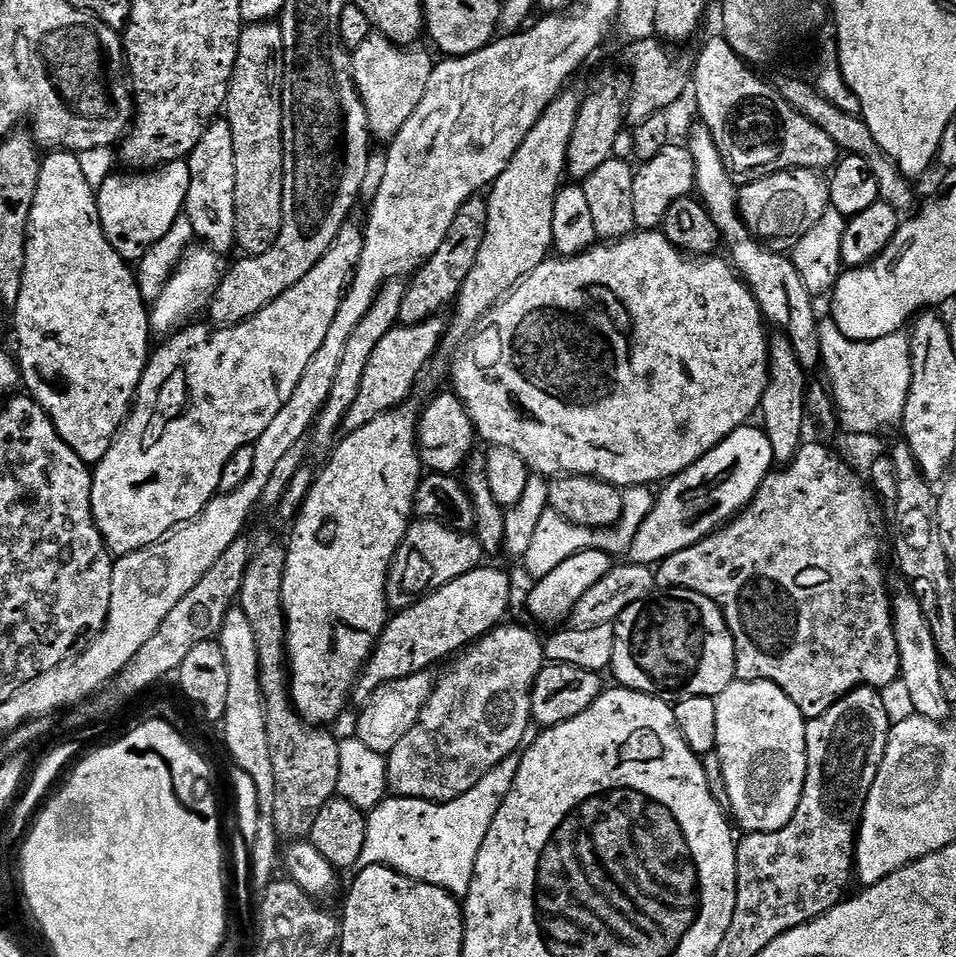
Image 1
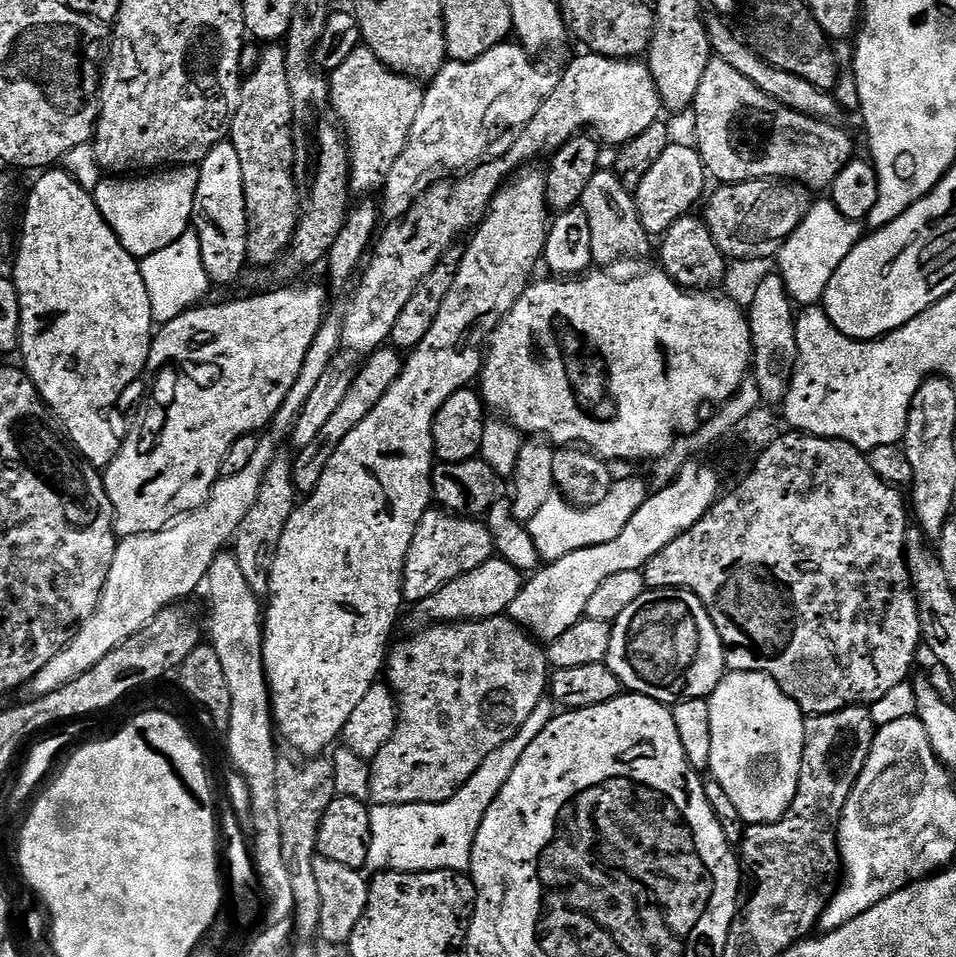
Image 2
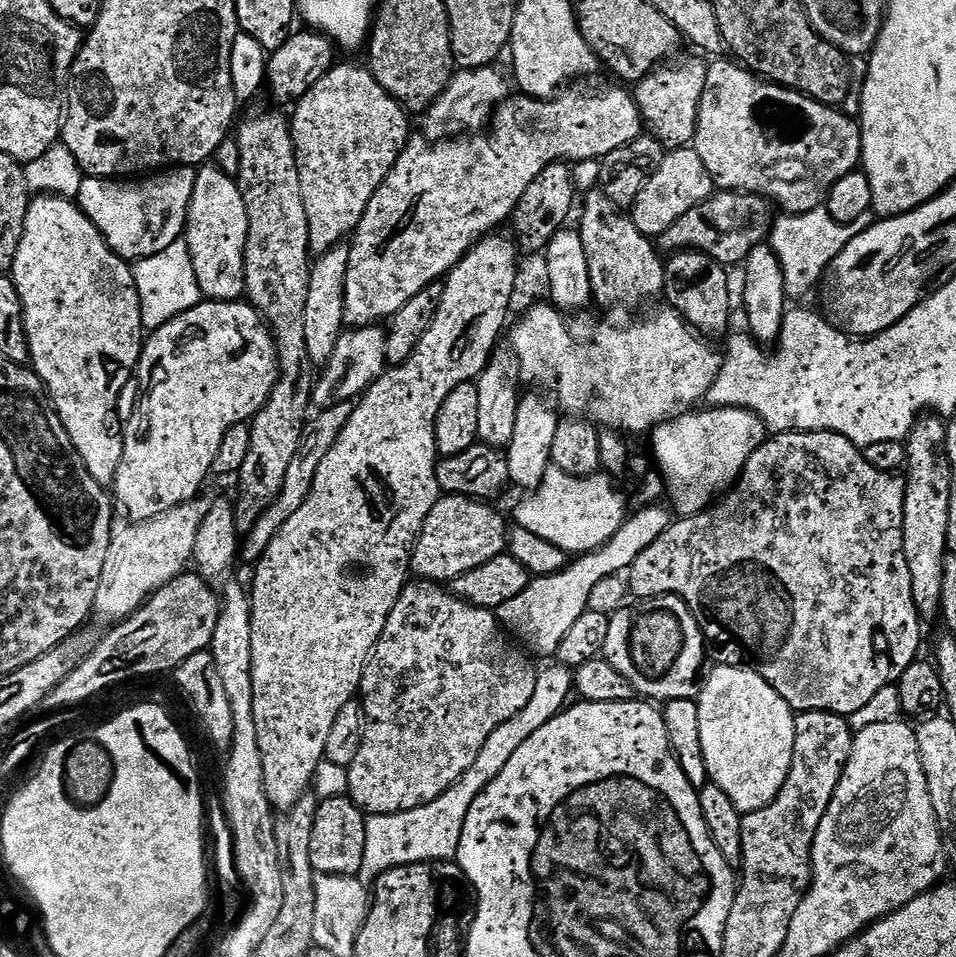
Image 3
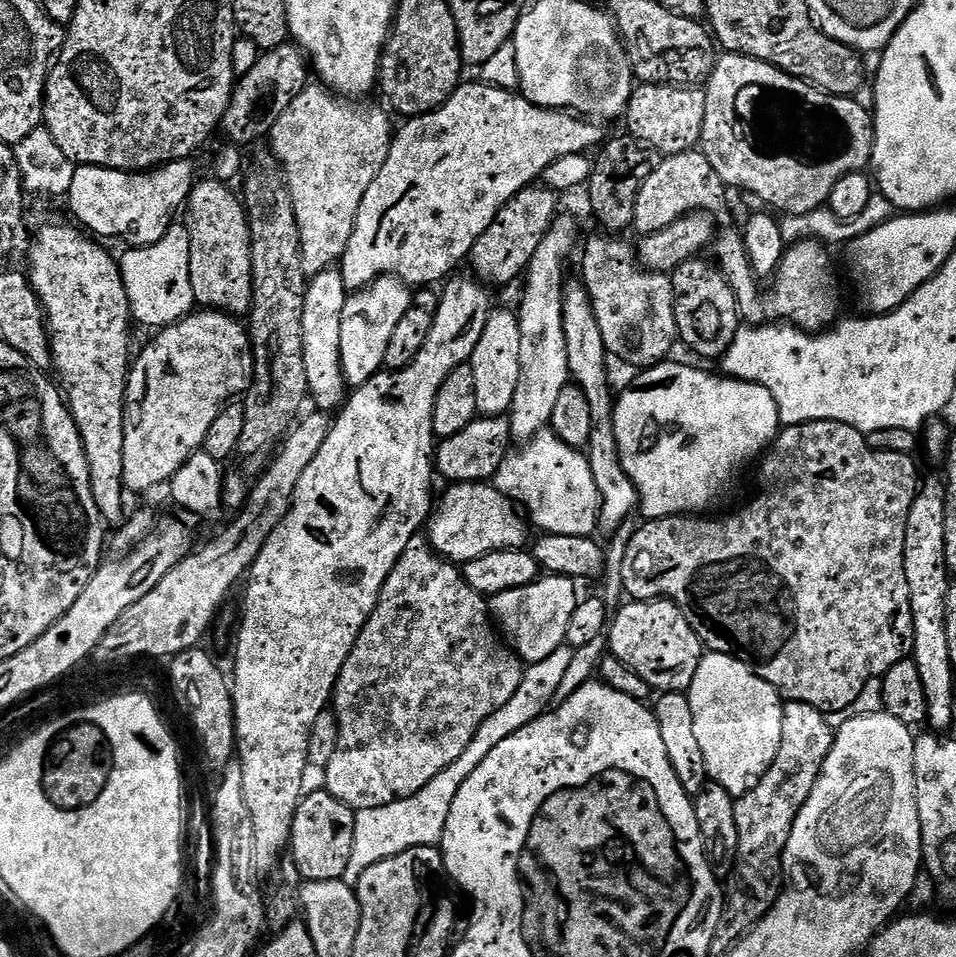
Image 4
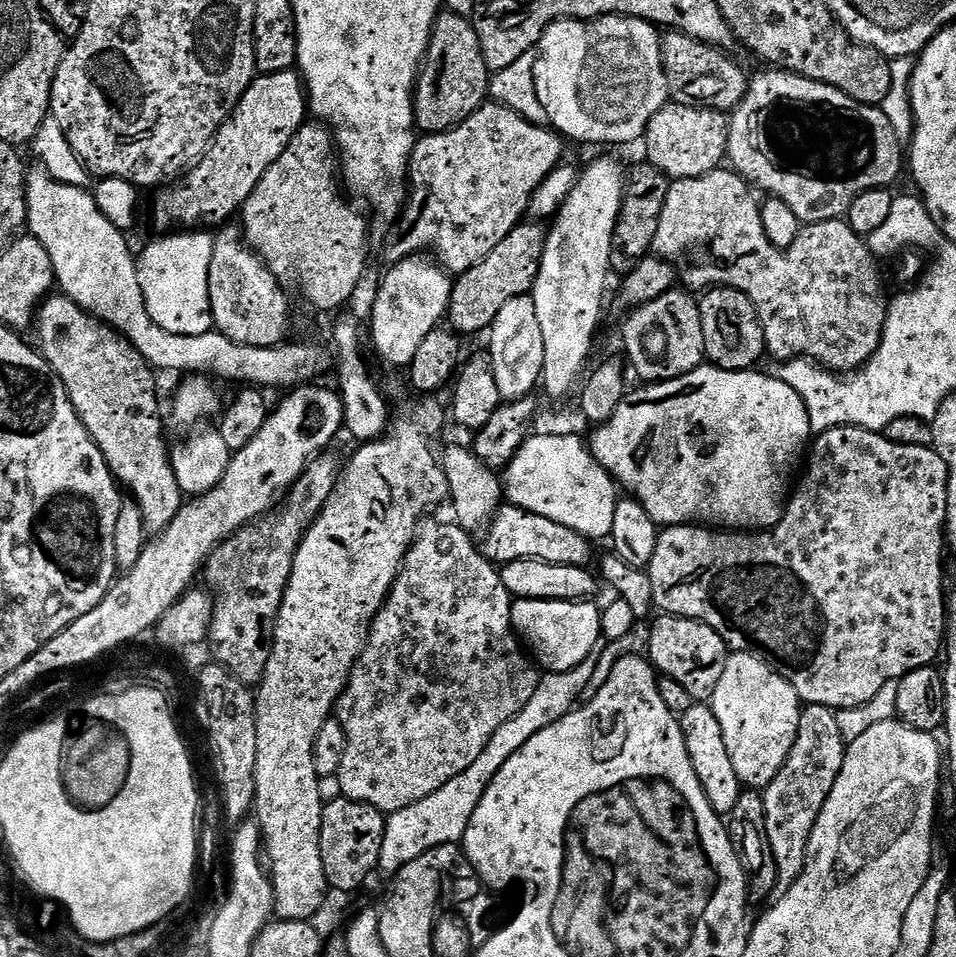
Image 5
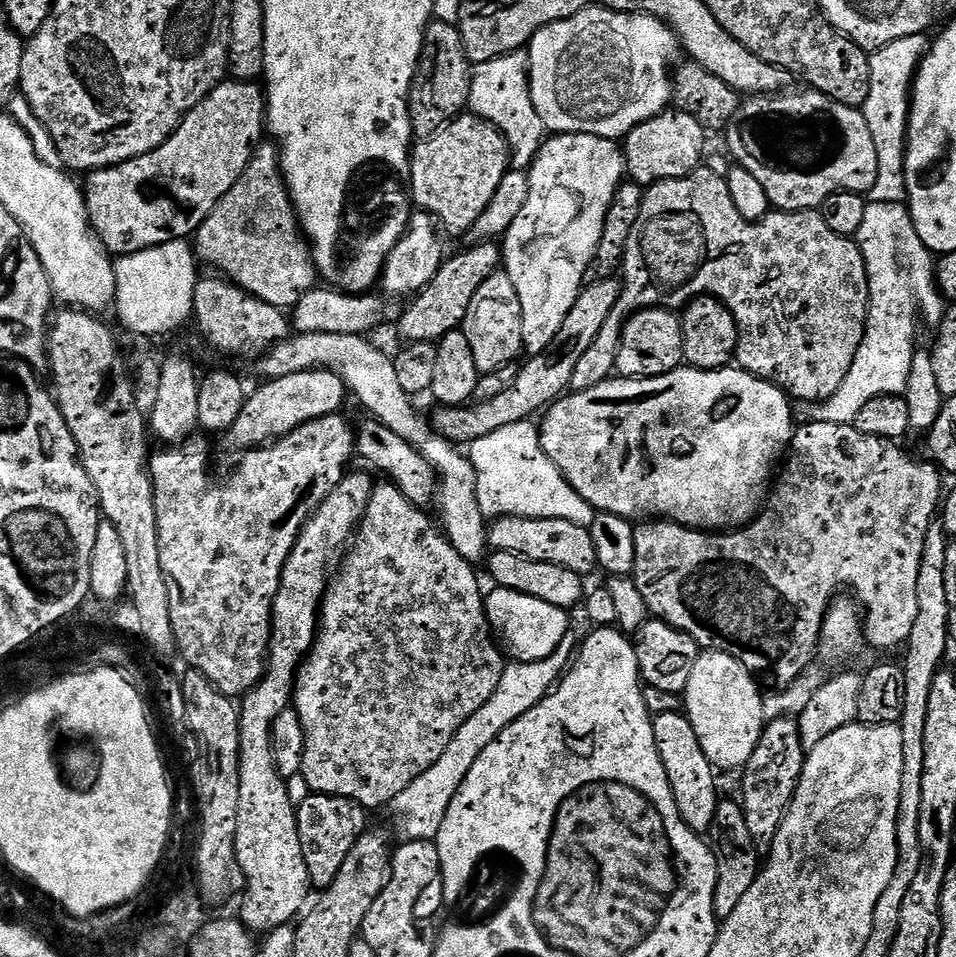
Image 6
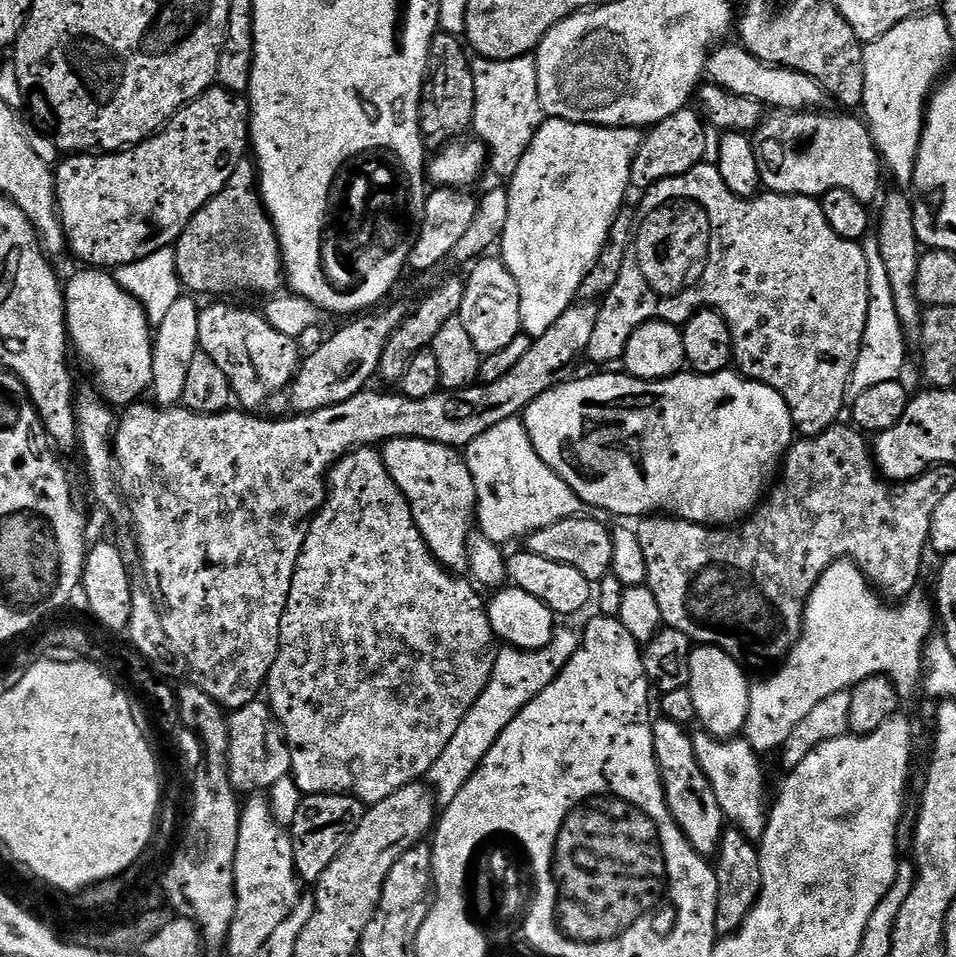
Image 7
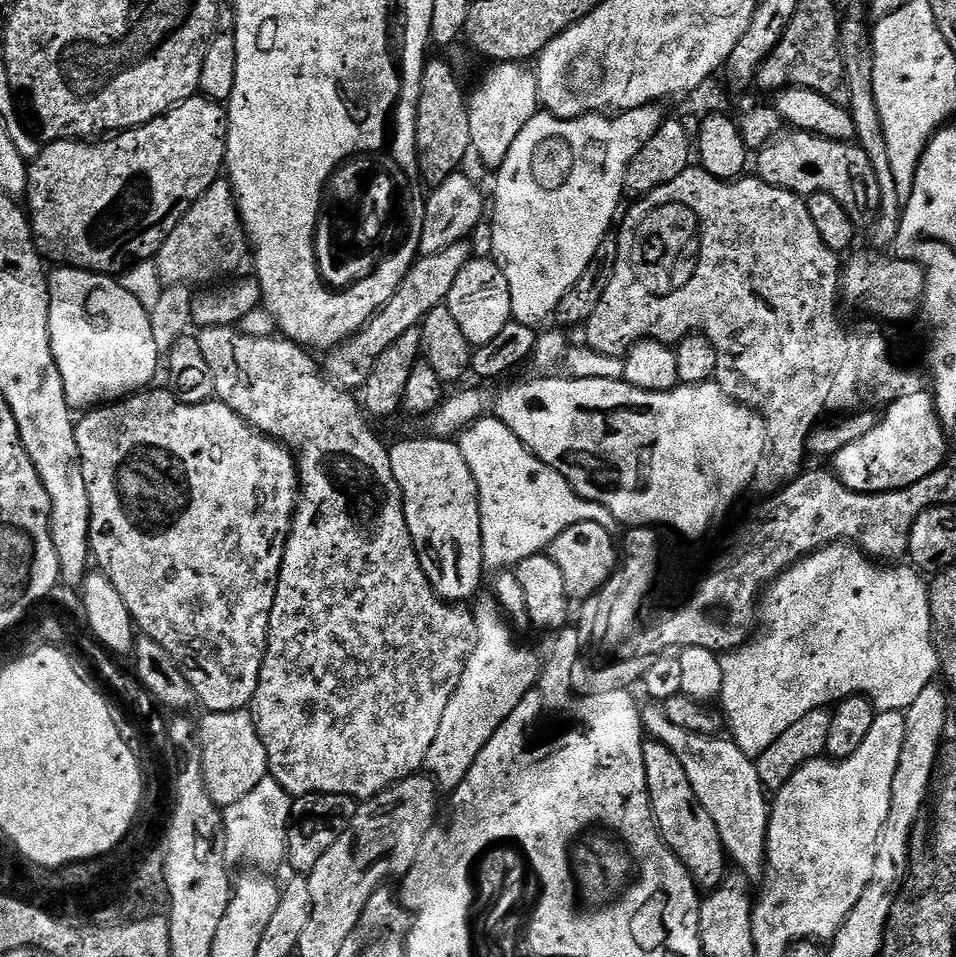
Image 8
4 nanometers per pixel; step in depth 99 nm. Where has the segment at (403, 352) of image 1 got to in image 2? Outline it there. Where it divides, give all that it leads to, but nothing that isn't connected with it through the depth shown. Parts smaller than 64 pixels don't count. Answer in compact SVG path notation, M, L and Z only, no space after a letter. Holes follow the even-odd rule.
M391 346L377 348L365 360L368 361L364 365L362 363L359 365L350 390L346 390L346 398L342 398L334 414L330 414L330 419L322 425L322 430L318 430L314 442L310 442L310 446L295 453L296 456L292 460L292 482L296 486L297 493L310 494L316 489L318 482L322 482L322 474L336 447L344 441L346 434L350 434L350 430L354 430L354 426L358 426L358 422L362 422L362 418L366 418L366 414L370 414L370 410L374 410L374 406L378 406L382 394L390 390L390 386L400 377L400 372L404 369L401 353Z

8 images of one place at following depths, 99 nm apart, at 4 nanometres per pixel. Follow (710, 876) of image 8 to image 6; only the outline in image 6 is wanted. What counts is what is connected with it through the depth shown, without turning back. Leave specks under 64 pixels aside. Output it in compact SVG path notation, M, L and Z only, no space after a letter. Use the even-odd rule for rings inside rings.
M664 712L653 719L654 742L658 746L658 754L662 758L662 766L666 770L666 778L672 787L674 802L678 806L682 822L686 822L692 832L704 834L711 829L714 822L714 810L718 803L717 773L706 758L698 734L694 734L694 726L687 715L677 712Z

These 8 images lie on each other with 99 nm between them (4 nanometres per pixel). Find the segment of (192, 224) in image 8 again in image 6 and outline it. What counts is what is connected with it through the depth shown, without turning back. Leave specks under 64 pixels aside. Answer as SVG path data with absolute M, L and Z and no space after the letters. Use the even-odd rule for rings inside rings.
M264 142L257 147L238 182L234 182L231 190L204 219L194 234L194 256L203 267L205 264L213 268L216 271L213 273L235 284L243 292L281 310L292 310L297 300L314 288L318 273L311 259L311 249L302 239L292 201L288 199L288 189L280 175L280 154L275 143Z

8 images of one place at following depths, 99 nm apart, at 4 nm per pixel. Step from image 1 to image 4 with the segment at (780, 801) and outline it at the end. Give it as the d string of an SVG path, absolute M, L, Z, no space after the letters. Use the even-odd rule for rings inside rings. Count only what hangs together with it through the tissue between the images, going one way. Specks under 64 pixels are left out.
M708 652L701 659L700 669L696 675L695 687L699 688L724 688L720 697L711 704L704 700L698 706L693 707L692 713L698 722L708 720L708 724L716 733L707 737L704 757L708 767L708 775L715 783L721 784L732 797L737 798L745 795L748 791L754 790L763 776L771 768L771 764L778 757L779 747L782 743L783 708L782 697L779 691L770 686L762 678L758 678L755 672L748 665L732 656Z

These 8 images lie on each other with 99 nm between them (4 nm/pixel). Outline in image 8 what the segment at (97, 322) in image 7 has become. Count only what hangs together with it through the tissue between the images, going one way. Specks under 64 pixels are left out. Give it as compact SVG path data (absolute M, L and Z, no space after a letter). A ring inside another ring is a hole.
M60 266L50 276L50 340L58 362L68 404L74 410L91 410L115 404L125 396L147 389L160 368L162 346L151 328L149 309L119 279L86 268Z

